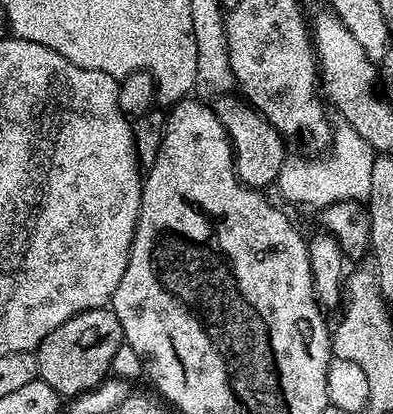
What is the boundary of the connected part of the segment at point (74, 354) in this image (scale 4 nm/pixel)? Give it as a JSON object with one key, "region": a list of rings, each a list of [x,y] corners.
{"region":[[[110,306],[77,313],[69,317],[65,325],[57,325],[57,329],[53,329],[53,333],[49,333],[49,337],[45,337],[45,341],[41,341],[34,352],[39,366],[39,378],[60,397],[74,397],[85,393],[108,378],[113,357],[124,341],[121,321],[117,321]]]}

